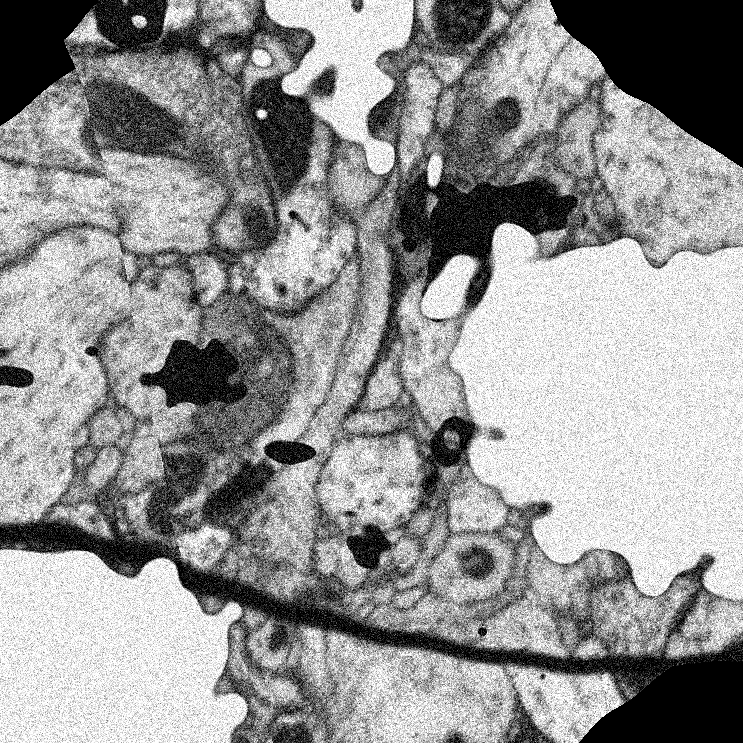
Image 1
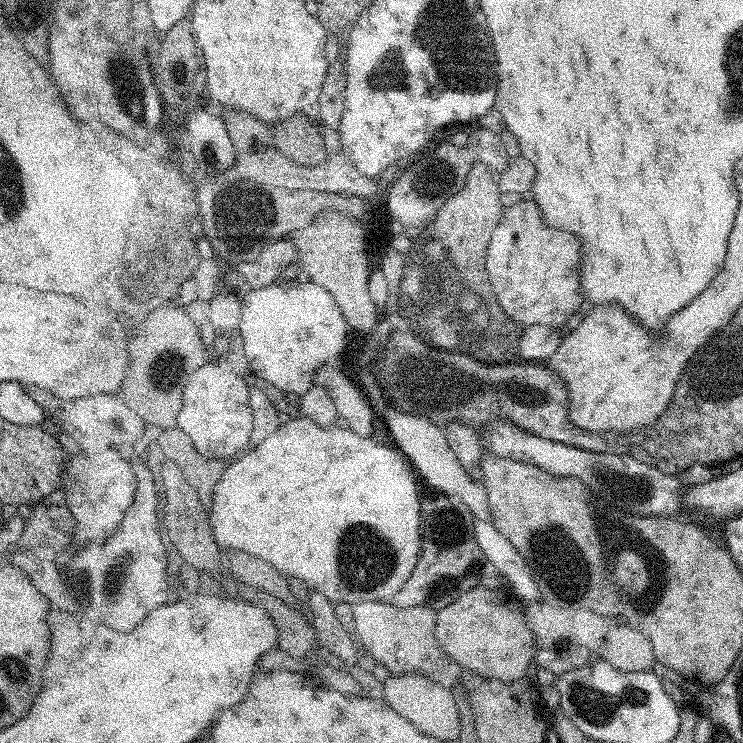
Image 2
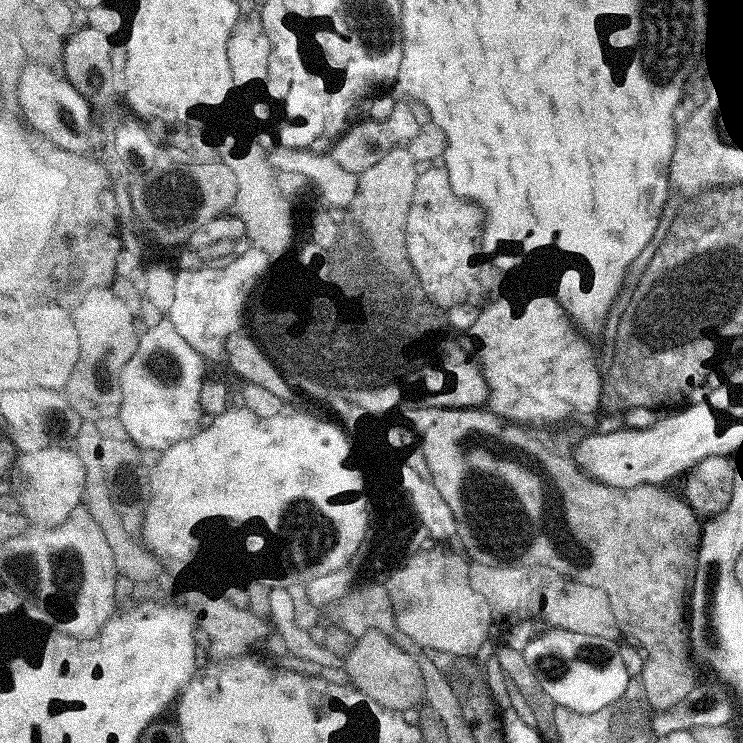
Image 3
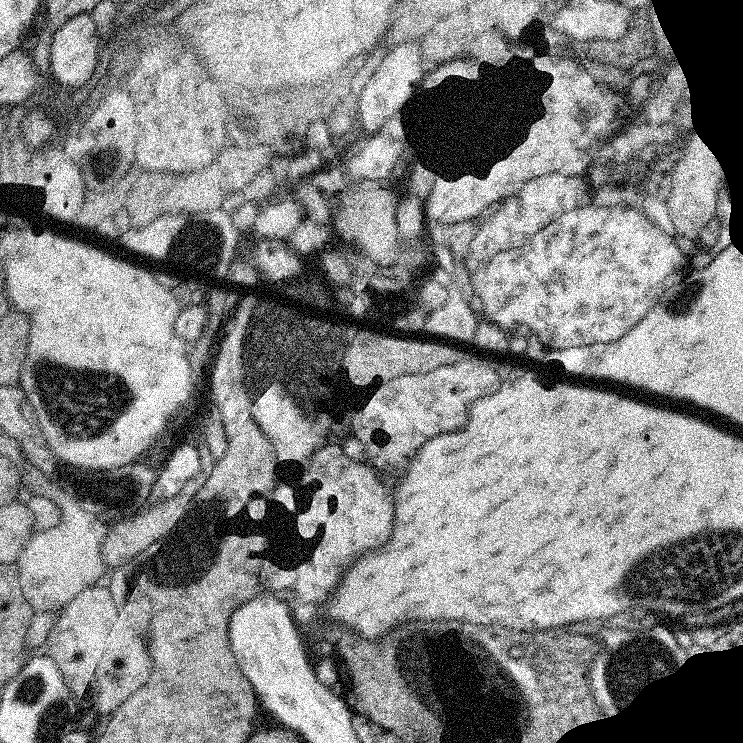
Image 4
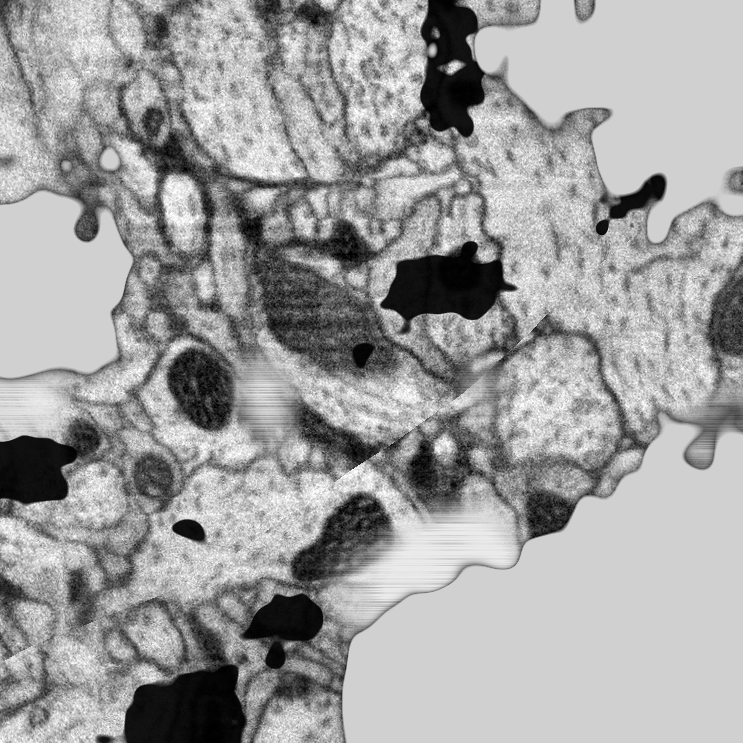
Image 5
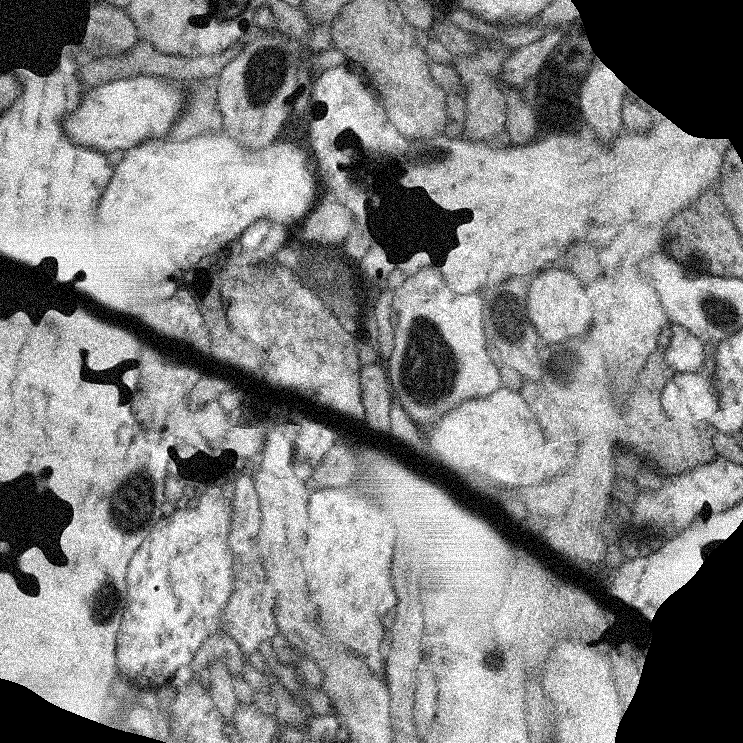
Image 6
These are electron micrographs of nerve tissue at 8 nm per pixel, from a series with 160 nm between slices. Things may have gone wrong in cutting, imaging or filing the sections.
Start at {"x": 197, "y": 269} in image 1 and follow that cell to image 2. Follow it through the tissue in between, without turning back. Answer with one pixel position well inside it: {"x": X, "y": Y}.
{"x": 540, "y": 342}

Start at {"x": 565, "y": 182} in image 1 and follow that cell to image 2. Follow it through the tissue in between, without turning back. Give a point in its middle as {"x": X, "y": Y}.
{"x": 404, "y": 638}

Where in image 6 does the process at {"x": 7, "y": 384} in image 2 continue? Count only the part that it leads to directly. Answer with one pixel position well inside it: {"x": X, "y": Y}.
{"x": 691, "y": 401}

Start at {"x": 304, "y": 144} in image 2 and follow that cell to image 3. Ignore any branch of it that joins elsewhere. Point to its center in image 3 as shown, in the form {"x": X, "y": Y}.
{"x": 260, "y": 202}

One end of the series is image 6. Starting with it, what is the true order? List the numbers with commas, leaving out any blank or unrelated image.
6, 5, 4, 3, 2, 1

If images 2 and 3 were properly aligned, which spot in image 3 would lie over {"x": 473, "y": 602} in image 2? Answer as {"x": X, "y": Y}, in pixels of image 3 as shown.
{"x": 421, "y": 568}

